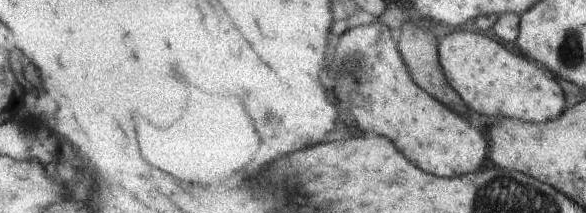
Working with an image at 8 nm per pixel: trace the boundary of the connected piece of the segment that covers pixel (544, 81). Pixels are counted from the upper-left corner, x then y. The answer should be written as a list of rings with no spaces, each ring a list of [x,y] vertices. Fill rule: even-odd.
[[[460,30],[445,36],[438,46],[446,78],[474,113],[531,123],[547,123],[564,113],[566,100],[560,82],[546,67],[508,50],[498,40],[471,30]]]

